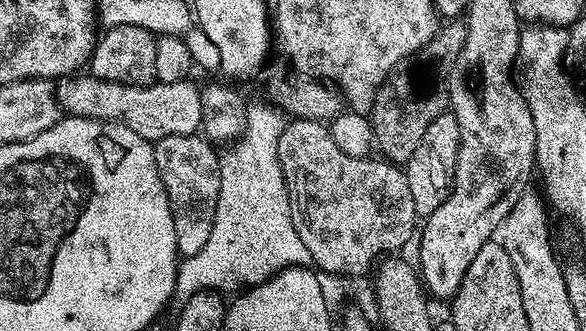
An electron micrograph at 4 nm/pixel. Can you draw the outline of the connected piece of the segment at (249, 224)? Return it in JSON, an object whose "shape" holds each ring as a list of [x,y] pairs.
{"shape":[[[249,104],[247,126],[234,148],[221,160],[222,186],[218,205],[215,207],[214,226],[207,244],[194,256],[184,257],[177,266],[177,287],[173,290],[173,300],[178,305],[185,304],[191,294],[199,294],[206,290],[220,290],[222,293],[236,293],[248,290],[254,284],[270,280],[276,272],[294,266],[313,264],[311,250],[303,246],[303,238],[299,238],[299,230],[293,225],[293,211],[289,205],[287,186],[283,172],[279,166],[279,134],[283,127],[282,113],[274,107],[263,104]]]}

